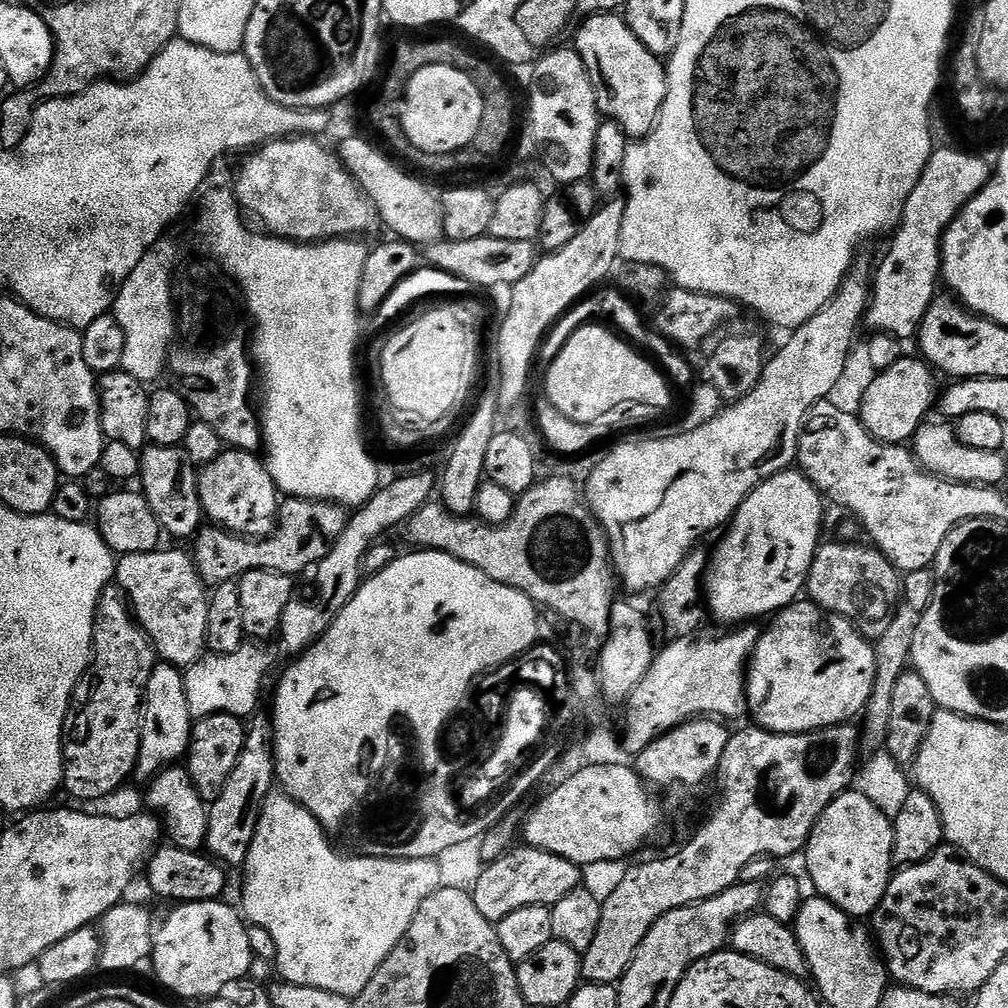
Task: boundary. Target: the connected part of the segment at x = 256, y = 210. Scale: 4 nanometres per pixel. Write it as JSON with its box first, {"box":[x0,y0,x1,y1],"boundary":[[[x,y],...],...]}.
{"box":[234,138,377,244],"boundary":[[[289,138],[270,140],[240,168],[234,191],[236,202],[249,217],[257,216],[264,225],[265,233],[279,236],[282,240],[294,240],[311,244],[322,240],[356,238],[373,223],[377,223],[376,207],[368,200],[368,195],[360,188],[358,181],[344,169],[335,151],[327,152],[316,138]]]}

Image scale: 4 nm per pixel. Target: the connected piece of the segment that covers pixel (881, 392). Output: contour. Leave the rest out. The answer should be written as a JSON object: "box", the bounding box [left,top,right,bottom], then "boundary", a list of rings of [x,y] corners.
{"box":[858,358,938,445],"boundary":[[[902,358],[885,372],[876,372],[860,400],[858,415],[866,430],[884,444],[907,445],[915,437],[920,425],[925,423],[928,411],[933,411],[938,400],[937,373],[923,359]]]}

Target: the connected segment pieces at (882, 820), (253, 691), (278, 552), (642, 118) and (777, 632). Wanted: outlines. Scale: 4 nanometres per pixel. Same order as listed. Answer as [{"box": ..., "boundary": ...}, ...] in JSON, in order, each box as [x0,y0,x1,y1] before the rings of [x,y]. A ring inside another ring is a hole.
[{"box":[802,790,894,918],"boundary":[[[849,790],[843,792],[838,798],[834,798],[830,802],[830,806],[826,806],[826,810],[818,818],[818,822],[814,826],[812,831],[812,837],[808,839],[808,846],[804,849],[802,853],[802,861],[808,867],[808,876],[812,879],[812,884],[816,887],[815,895],[822,900],[828,900],[834,906],[838,906],[838,910],[842,910],[846,915],[853,918],[864,918],[860,916],[865,916],[865,918],[871,917],[876,911],[876,907],[882,902],[882,898],[886,894],[888,889],[888,883],[892,880],[894,875],[894,865],[892,862],[892,851],[894,850],[894,830],[892,829],[892,820],[883,813],[882,810],[878,808],[870,800],[870,798],[862,795],[861,792],[857,790]]]},{"box":[184,642,268,721],"boundary":[[[246,642],[234,654],[205,654],[188,665],[184,672],[184,685],[186,706],[190,706],[193,721],[218,714],[241,718],[253,715],[251,712],[260,704],[260,691],[264,688],[264,675],[268,672],[268,652],[264,648],[267,647]]]},{"box":[194,497,349,585],"boundary":[[[287,497],[281,503],[276,528],[266,537],[249,538],[228,532],[219,526],[204,526],[196,533],[194,559],[205,585],[231,584],[250,570],[270,570],[278,574],[299,577],[299,572],[315,569],[346,530],[349,513],[339,503],[330,500],[304,500]]]},{"box":[574,14,668,138],"boundary":[[[620,14],[589,15],[575,32],[574,47],[592,79],[601,117],[617,123],[629,138],[649,136],[668,89],[665,61],[638,42]]]},{"box":[744,602,876,734],"boundary":[[[797,602],[783,608],[781,612],[771,617],[772,625],[761,631],[758,642],[754,646],[751,657],[748,661],[746,683],[744,694],[746,697],[746,708],[754,719],[755,727],[765,728],[767,732],[778,734],[802,734],[803,732],[816,732],[820,728],[835,728],[841,724],[855,721],[863,713],[868,704],[870,694],[874,690],[874,670],[876,669],[876,650],[873,641],[867,640],[850,621],[841,616],[835,616],[833,612],[826,612],[823,608],[811,602]]]}]

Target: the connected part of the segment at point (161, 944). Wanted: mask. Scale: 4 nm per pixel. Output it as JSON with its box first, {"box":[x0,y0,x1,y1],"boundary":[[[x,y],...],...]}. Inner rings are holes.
{"box":[150,899,253,1002],"boundary":[[[218,899],[176,904],[155,933],[150,964],[156,967],[157,978],[184,1000],[207,1002],[249,975],[253,959],[249,925],[237,909],[236,913],[224,903]]]}

